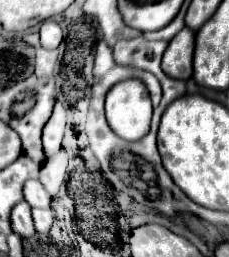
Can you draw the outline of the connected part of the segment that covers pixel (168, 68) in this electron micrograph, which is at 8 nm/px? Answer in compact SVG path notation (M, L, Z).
M181 29L171 41L169 47L163 55L163 63L161 69L173 77L173 79L181 79L187 81L193 75L193 47L195 47L195 33L191 29Z

